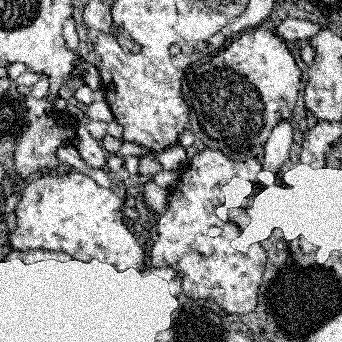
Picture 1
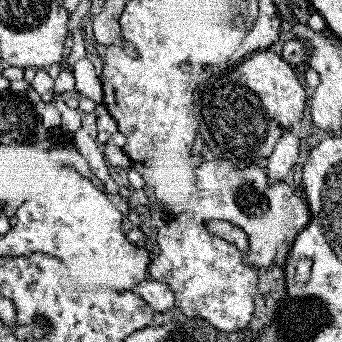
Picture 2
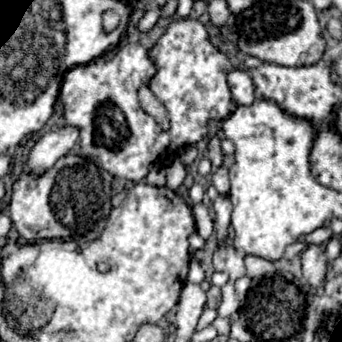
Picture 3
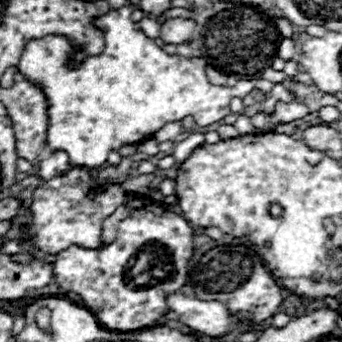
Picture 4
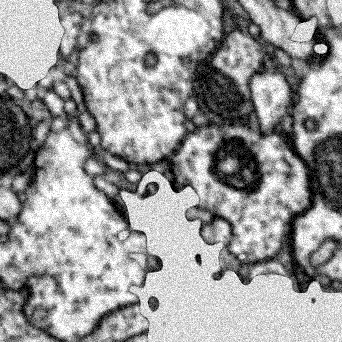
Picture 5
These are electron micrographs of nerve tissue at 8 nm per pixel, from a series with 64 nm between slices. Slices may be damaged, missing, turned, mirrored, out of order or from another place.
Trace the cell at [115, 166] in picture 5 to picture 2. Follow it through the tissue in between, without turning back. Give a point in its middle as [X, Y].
[123, 162]

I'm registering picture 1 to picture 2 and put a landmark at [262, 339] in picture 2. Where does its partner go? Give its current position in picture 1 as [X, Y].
[270, 319]

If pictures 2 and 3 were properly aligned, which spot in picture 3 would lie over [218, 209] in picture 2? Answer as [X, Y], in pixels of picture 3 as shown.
[144, 127]

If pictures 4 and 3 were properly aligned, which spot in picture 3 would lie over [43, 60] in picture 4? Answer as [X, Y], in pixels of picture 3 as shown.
[339, 122]

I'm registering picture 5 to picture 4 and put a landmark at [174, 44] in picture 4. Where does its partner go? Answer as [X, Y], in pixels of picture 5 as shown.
[13, 199]

